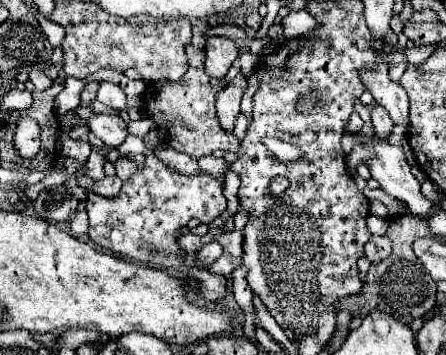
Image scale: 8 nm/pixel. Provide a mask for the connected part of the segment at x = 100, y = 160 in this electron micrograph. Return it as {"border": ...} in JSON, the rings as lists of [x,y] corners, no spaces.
{"border":[[[92,151],[92,155],[90,155],[90,157],[88,157],[88,161],[86,161],[86,177],[90,177],[92,181],[102,179],[102,177],[104,177],[104,169],[102,169],[104,161],[106,161],[106,157],[104,157],[104,155],[100,155],[100,153]]]}

